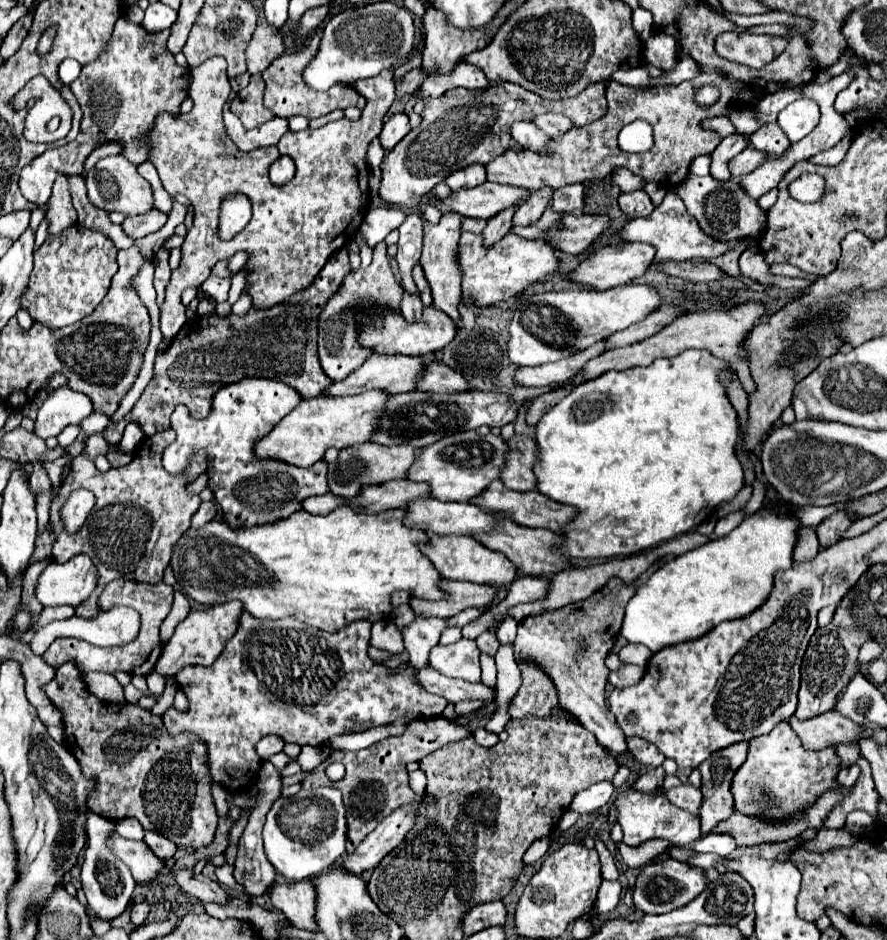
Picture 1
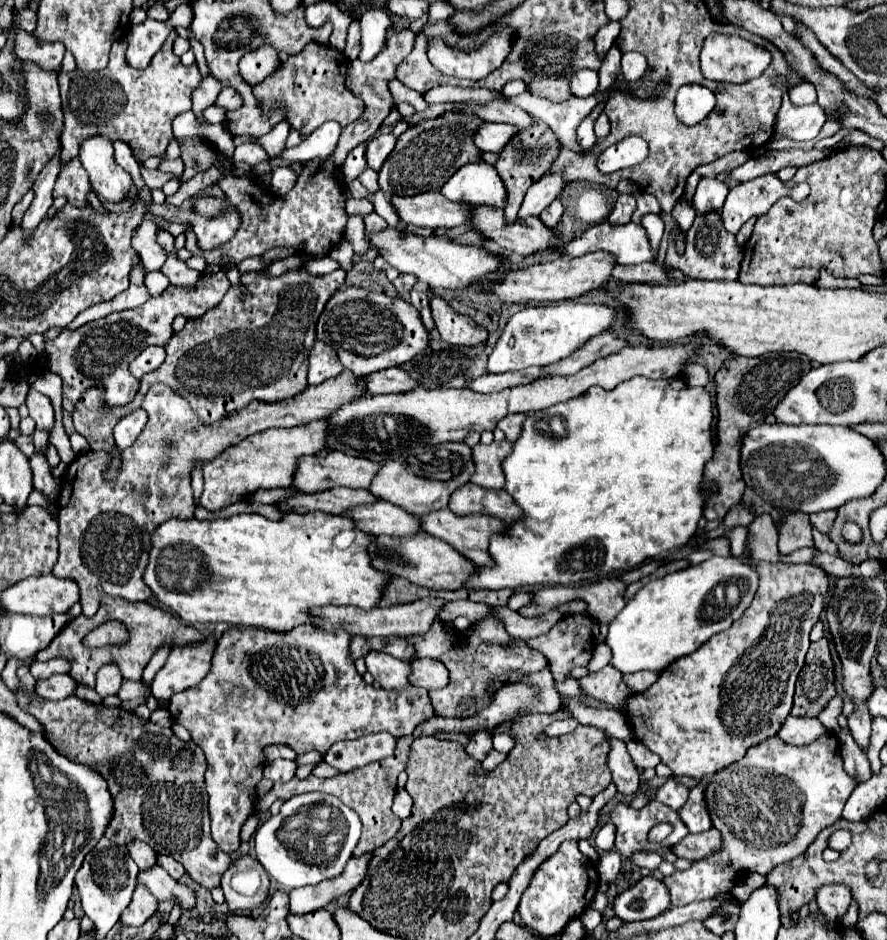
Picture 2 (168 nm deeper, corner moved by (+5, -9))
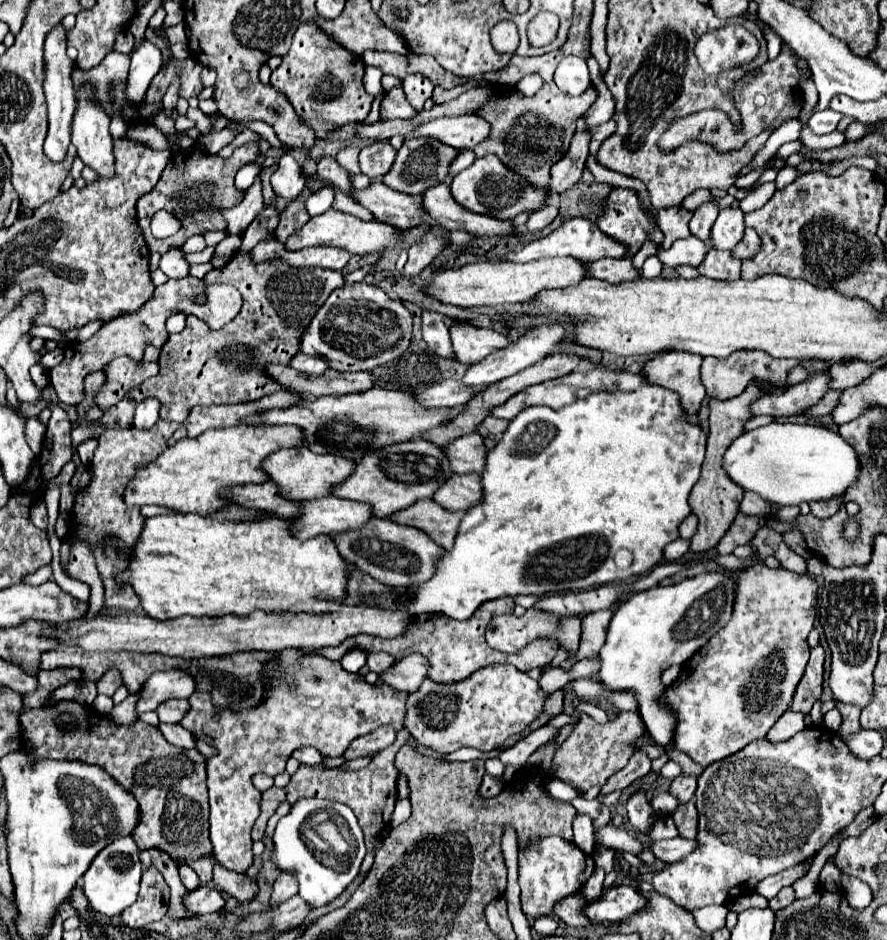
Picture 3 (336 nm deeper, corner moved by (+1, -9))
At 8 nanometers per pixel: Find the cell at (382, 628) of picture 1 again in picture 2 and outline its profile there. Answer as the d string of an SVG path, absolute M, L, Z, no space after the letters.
M373 650L365 656L367 670L373 674L373 678L383 686L383 688L401 688L409 686L407 674L409 674L409 662L393 658L387 652Z

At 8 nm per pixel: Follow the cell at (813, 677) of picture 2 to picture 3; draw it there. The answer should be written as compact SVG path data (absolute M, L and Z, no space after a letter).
M823 646L813 648L809 664L805 668L805 674L803 674L803 678L801 678L801 682L795 690L791 710L809 714L813 704L821 698L821 692L823 692L823 662L825 662Z

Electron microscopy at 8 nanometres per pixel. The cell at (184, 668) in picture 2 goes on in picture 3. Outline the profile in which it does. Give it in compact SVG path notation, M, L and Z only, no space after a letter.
M159 670L145 682L137 702L137 714L155 710L169 698L189 698L195 692L195 686L195 678L185 674L185 670Z

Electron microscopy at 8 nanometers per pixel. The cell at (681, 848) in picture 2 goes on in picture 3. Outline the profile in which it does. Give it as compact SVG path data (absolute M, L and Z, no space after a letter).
M677 836L677 838L671 838L671 840L653 842L651 850L663 862L679 862L679 858L689 856L693 850L697 850L697 846L699 846L697 840Z

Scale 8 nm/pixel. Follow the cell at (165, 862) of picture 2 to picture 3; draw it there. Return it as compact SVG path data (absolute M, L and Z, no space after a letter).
M181 866L179 868L179 876L181 876L181 882L183 882L183 886L187 888L187 890L195 890L197 886L199 886L199 878L197 878L197 874L195 874L195 870L191 868L191 866Z

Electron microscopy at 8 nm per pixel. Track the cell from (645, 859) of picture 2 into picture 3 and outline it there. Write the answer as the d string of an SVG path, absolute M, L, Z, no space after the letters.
M607 824L605 828L601 828L601 830L595 832L595 842L603 844L607 848L625 850L625 852L631 852L631 854L639 854L639 852L645 850L645 846L637 838L631 838L625 832L625 828L615 828L611 824Z

